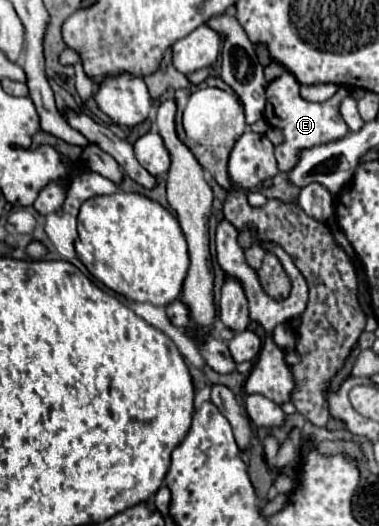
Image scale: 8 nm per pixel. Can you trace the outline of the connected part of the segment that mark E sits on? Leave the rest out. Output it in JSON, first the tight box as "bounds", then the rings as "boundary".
{"bounds":[266,72,348,172],"boundary":[[[282,72],[278,78],[274,78],[266,90],[266,120],[270,126],[280,128],[284,134],[284,142],[276,146],[276,160],[282,172],[290,172],[294,168],[294,162],[298,162],[298,150],[334,142],[348,134],[348,126],[338,112],[342,98],[348,96],[346,86],[338,86],[334,98],[326,102],[318,102],[318,104],[302,100],[298,90],[300,90],[300,84],[290,72]]]}

